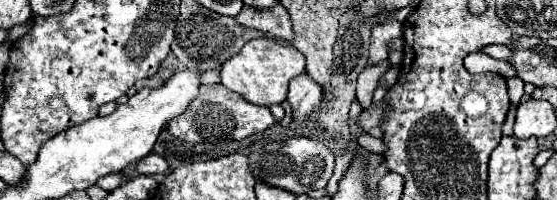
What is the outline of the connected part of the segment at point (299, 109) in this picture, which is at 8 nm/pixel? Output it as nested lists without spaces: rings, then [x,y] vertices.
[[[299,75],[297,79],[293,79],[289,83],[287,101],[289,101],[291,109],[293,109],[293,121],[303,123],[303,121],[309,121],[313,111],[321,105],[323,93],[313,83],[313,79],[309,79],[307,75]]]

